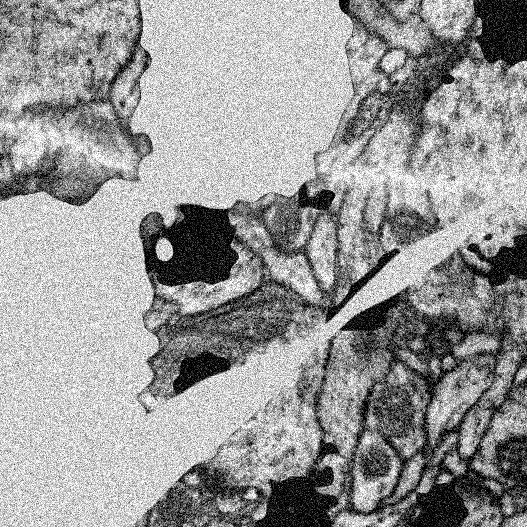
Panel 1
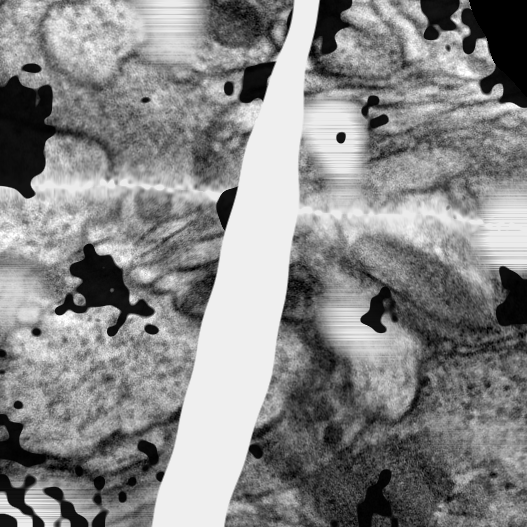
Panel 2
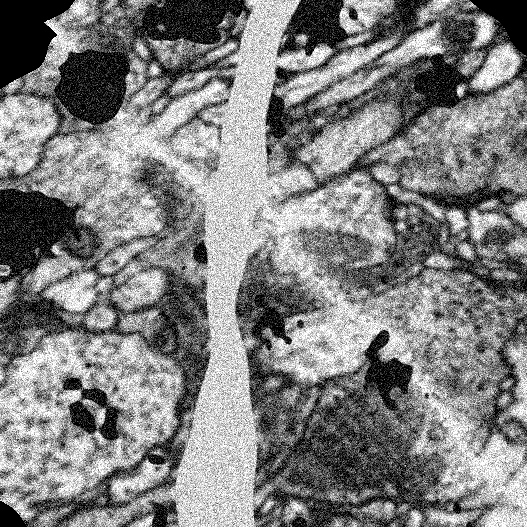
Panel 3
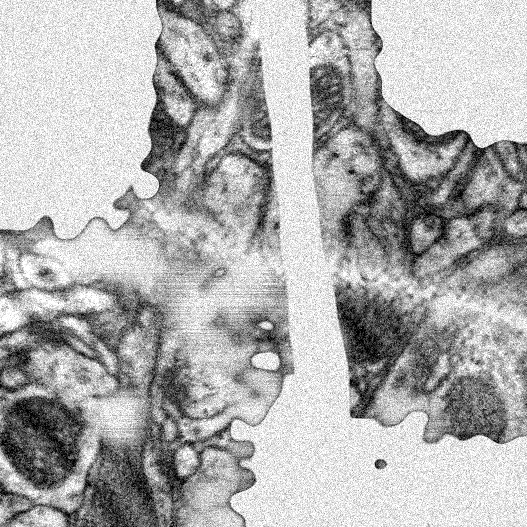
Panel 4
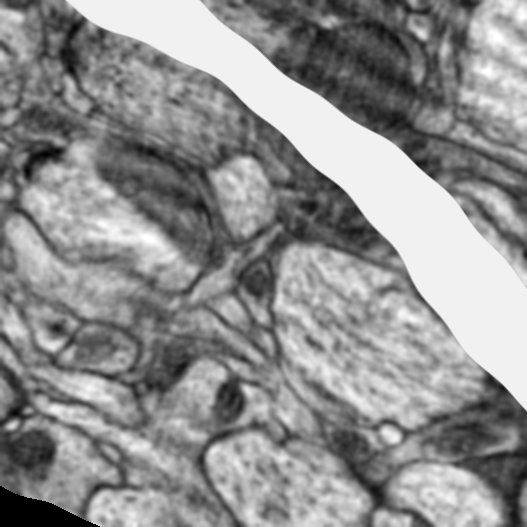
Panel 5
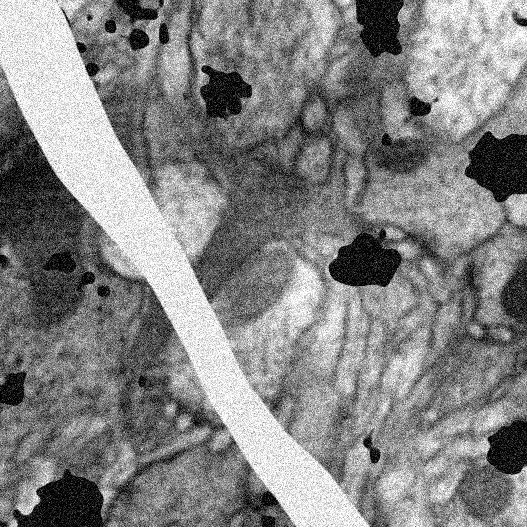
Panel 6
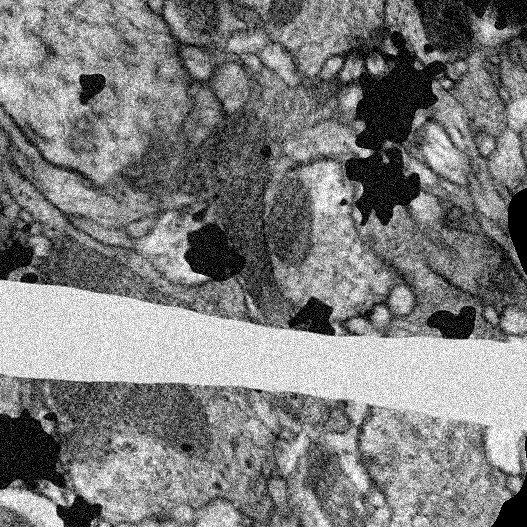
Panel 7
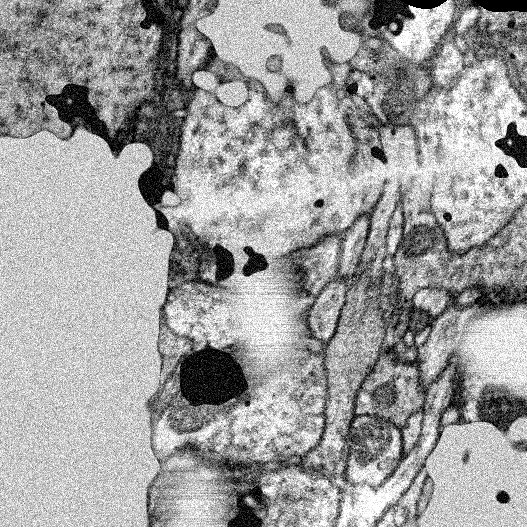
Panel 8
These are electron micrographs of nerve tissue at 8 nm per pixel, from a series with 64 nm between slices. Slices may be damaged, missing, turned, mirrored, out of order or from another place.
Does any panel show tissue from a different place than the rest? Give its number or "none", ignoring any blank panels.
4

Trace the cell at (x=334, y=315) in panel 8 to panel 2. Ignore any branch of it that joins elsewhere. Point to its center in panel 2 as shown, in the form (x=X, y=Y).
(x=199, y=253)

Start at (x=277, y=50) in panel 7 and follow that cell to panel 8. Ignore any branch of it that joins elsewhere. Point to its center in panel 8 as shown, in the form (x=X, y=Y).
(x=397, y=222)

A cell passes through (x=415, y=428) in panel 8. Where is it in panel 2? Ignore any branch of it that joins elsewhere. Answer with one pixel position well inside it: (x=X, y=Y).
(x=397, y=119)

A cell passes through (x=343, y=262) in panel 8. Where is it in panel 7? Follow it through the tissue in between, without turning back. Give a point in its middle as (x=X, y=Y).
(x=199, y=64)

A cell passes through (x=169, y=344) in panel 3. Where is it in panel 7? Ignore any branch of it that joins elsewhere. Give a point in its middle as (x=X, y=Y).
(x=206, y=114)

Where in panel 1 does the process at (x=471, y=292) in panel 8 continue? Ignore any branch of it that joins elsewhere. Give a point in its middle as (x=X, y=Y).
(x=477, y=342)

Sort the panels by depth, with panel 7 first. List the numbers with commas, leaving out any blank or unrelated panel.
7, 6, 3, 2, 5, 1, 8

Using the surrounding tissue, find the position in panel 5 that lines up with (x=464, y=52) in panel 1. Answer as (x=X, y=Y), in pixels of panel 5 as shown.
(x=380, y=500)

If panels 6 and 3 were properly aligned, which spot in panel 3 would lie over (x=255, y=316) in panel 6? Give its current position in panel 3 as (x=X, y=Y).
(x=332, y=231)

